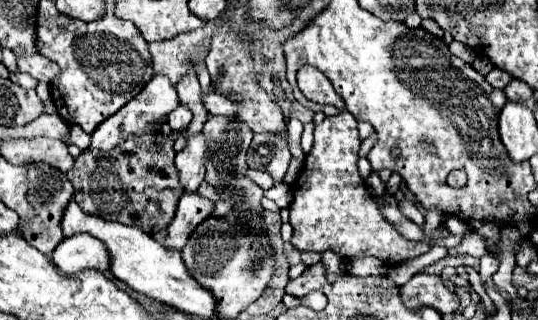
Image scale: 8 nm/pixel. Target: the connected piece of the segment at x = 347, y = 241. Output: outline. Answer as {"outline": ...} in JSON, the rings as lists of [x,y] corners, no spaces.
{"outline":[[[341,111],[335,117],[325,117],[321,125],[315,125],[313,149],[307,153],[299,179],[293,185],[293,203],[289,207],[293,237],[291,245],[297,251],[333,251],[343,259],[371,255],[387,265],[397,265],[409,257],[419,257],[429,251],[427,243],[407,241],[397,229],[381,215],[373,197],[369,195],[365,181],[357,171],[359,151],[357,121],[351,113]]]}

